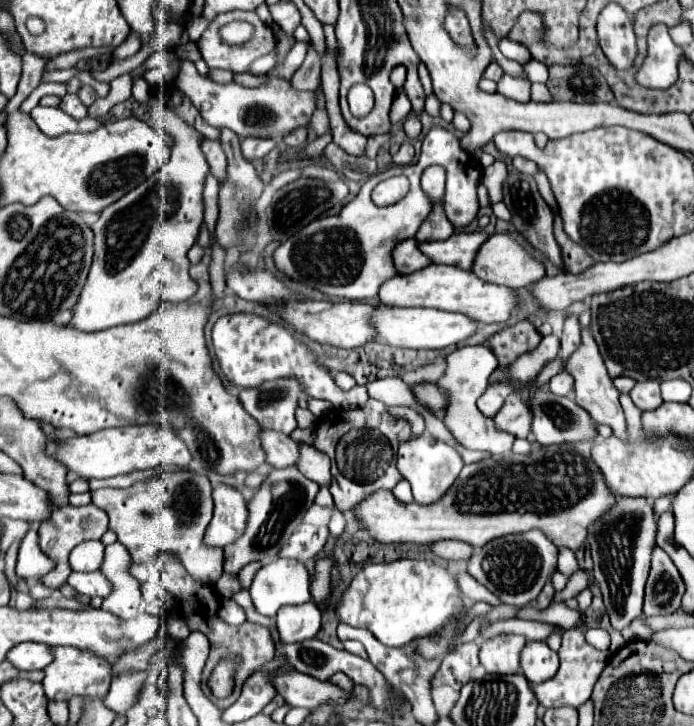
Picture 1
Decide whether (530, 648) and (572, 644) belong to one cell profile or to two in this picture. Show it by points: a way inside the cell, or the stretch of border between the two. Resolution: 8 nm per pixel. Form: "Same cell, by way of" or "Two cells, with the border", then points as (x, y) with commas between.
Two cells, with the border (530, 684), (538, 684), (539, 682), (544, 682), (545, 680), (548, 680), (549, 678), (555, 676), (560, 666), (558, 651)

